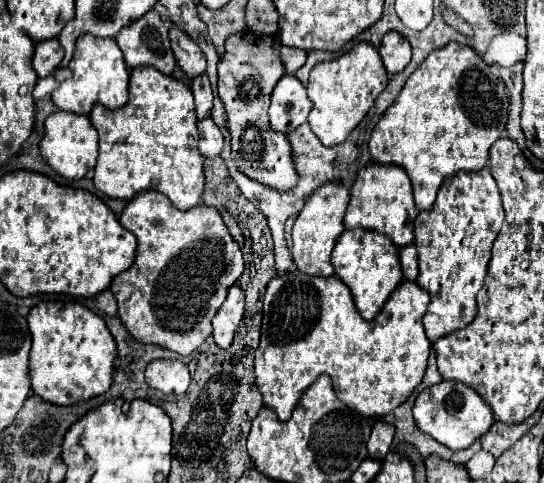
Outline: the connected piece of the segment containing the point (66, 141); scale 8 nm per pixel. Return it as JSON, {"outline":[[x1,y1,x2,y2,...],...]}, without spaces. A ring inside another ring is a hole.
{"outline":[[54,111,46,119,46,133,40,143,42,157,46,163,62,177,66,179,82,179,88,169,96,165,98,159,98,133,92,127,90,119,86,115,76,115,68,111]]}

